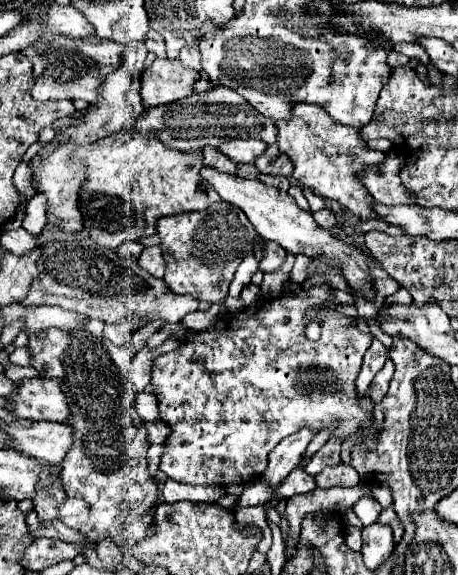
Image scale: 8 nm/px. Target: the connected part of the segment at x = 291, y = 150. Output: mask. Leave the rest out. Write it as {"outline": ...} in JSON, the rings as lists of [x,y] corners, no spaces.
{"outline":[[[298,103],[294,105],[292,113],[294,117],[288,123],[284,121],[276,123],[278,127],[276,145],[294,163],[294,173],[292,173],[294,179],[304,187],[310,187],[316,195],[338,201],[342,207],[350,209],[356,217],[374,219],[374,211],[372,211],[374,199],[366,193],[362,183],[358,183],[356,173],[366,167],[374,167],[382,163],[386,155],[382,151],[368,149],[366,141],[358,135],[358,131],[354,131],[354,127],[334,123],[334,119],[330,119],[330,115],[326,115],[322,107]]]}

